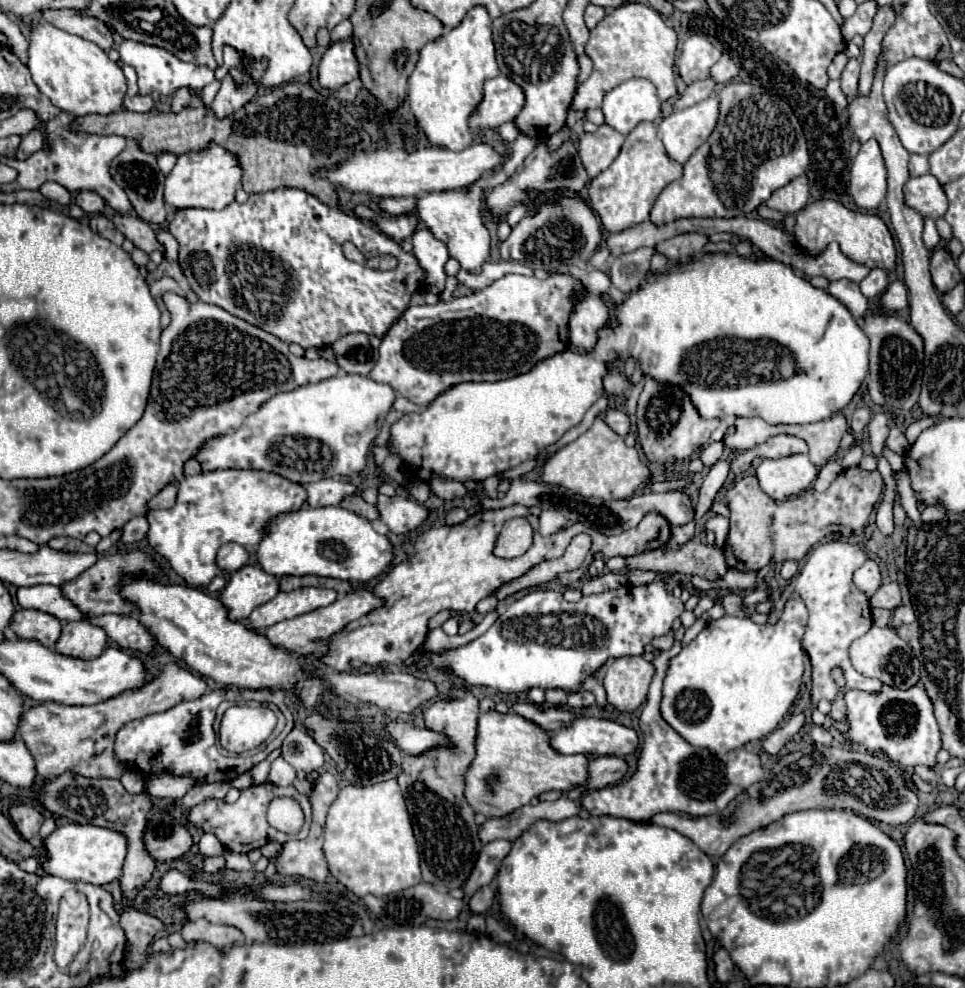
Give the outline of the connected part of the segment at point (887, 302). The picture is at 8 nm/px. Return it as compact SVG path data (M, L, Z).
M900 280L890 282L890 286L882 294L878 306L886 306L888 310L906 310L908 308L908 290L906 290L904 282L900 282Z

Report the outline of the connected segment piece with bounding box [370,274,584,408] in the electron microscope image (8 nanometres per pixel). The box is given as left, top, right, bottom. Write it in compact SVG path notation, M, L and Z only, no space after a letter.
M506 274L504 278L492 282L488 288L484 288L480 292L474 292L474 294L452 298L450 302L438 302L434 306L428 306L428 304L424 304L424 306L410 306L410 308L406 308L406 312L392 324L392 328L382 338L380 348L378 348L380 350L380 358L376 360L376 364L374 364L372 372L370 372L370 378L376 380L376 382L390 384L396 390L398 396L418 404L420 408L426 408L426 404L430 404L430 400L434 400L434 396L438 396L438 392L446 392L446 388L450 388L450 384L460 384L460 382L498 382L498 380L506 380L506 378L530 372L544 358L560 354L560 352L564 352L568 348L568 320L570 320L572 310L574 310L574 298L578 298L582 294L584 294L584 284L578 278L570 276L570 274L556 274L556 276L550 276L546 280L538 280L536 276Z

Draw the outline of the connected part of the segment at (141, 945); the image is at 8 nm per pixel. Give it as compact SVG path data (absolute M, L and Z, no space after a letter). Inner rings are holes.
M124 908L120 922L122 922L122 928L128 938L126 968L134 970L144 964L146 950L152 944L156 932L160 932L164 928L164 924L160 920L154 920L148 914L138 912L136 908Z

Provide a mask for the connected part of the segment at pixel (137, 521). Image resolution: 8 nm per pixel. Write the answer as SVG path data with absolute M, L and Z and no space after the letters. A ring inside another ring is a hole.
M134 518L122 526L120 542L124 542L124 544L140 542L146 536L146 532L148 532L148 520L146 518Z

